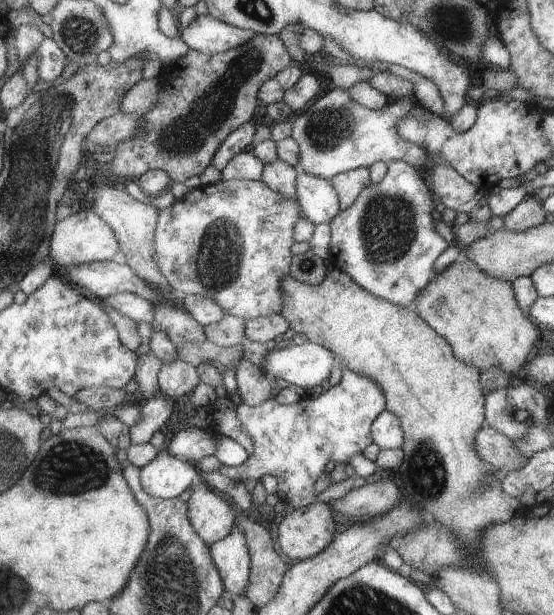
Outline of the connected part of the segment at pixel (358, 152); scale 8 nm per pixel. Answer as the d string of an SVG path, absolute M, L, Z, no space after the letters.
M334 88L328 93L322 93L304 113L300 111L298 117L291 117L291 137L299 143L298 171L308 172L310 175L328 180L348 170L369 168L376 162L406 162L419 169L424 169L422 165L428 161L428 153L424 153L422 144L404 139L398 129L399 123L402 123L402 119L406 119L414 107L415 101L411 97L390 100L384 107L372 109L356 101L347 89Z

